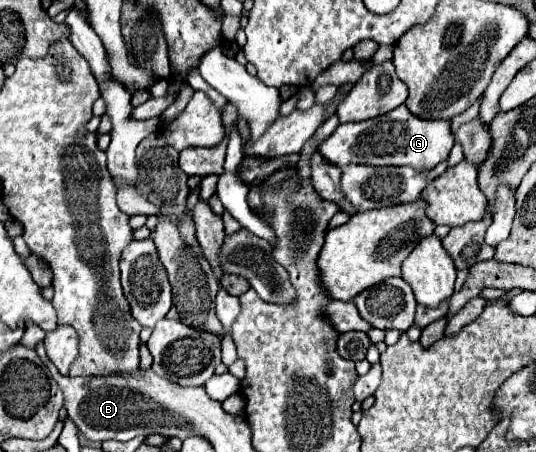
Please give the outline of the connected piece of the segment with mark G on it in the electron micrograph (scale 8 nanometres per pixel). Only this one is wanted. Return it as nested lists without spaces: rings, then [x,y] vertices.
[[[400,105],[382,117],[360,123],[338,125],[336,131],[318,145],[318,153],[332,165],[344,169],[348,163],[358,165],[412,165],[432,169],[440,161],[448,159],[448,153],[454,145],[454,135],[450,131],[450,121],[424,121]]]

